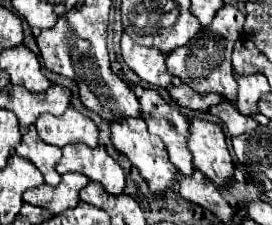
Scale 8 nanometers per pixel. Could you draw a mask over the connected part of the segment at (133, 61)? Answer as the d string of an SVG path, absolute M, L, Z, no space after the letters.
M127 34L121 38L121 56L125 64L147 84L155 88L169 88L173 76L165 68L165 56L159 50L135 44Z

